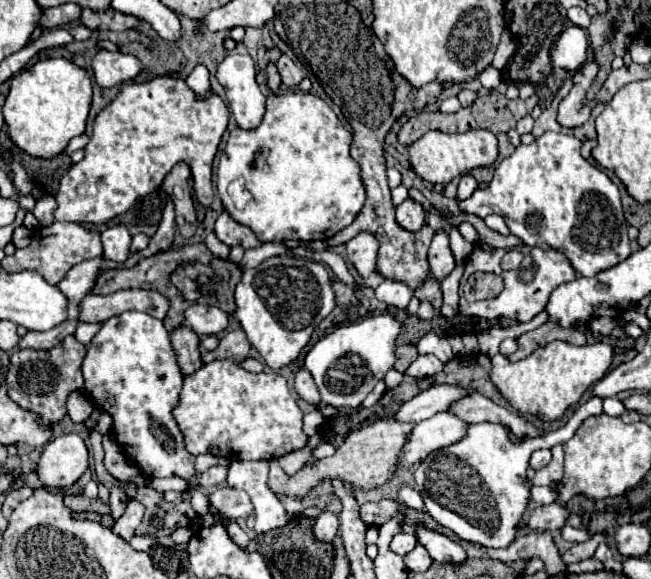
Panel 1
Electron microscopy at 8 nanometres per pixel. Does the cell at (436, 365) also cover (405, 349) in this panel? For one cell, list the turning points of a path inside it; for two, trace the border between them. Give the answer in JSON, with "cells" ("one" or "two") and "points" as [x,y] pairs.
{"cells":"two","points":[[405,373],[406,368],[408,368],[408,366],[414,360],[416,360],[416,358],[418,358],[419,355]]}

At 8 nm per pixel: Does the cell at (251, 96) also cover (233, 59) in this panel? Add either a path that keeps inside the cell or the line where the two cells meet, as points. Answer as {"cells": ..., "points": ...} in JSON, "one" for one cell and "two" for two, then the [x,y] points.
{"cells":"one","points":[[241,75]]}

